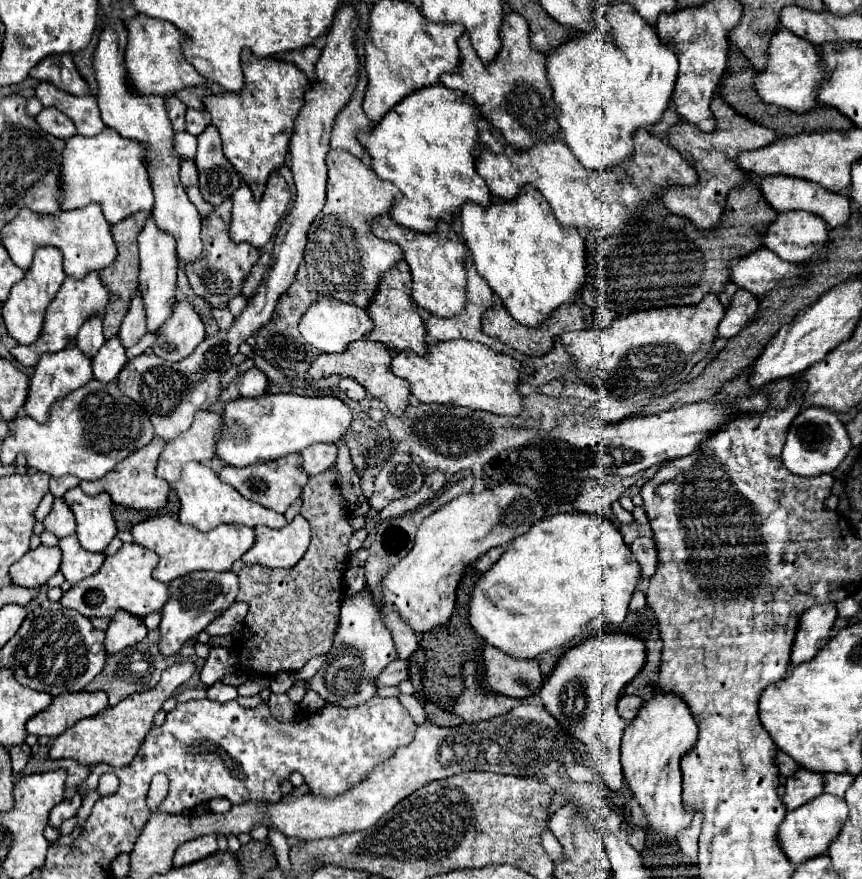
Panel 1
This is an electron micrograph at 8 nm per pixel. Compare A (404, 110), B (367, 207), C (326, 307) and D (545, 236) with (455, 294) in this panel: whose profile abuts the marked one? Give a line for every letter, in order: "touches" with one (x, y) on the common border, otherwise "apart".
A: touches (414, 229)
B: touches (384, 239)
C: apart
D: touches (465, 246)

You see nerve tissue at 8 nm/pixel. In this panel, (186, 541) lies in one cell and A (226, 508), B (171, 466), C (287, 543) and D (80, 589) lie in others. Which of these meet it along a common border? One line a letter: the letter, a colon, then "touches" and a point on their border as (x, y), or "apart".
A: touches (214, 527)
B: apart
C: touches (251, 544)
D: touches (157, 562)

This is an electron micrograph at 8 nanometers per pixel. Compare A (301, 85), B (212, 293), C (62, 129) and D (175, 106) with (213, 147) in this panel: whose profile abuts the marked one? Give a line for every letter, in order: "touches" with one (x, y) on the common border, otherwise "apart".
A: touches (225, 155)
B: touches (221, 202)
C: apart
D: apart

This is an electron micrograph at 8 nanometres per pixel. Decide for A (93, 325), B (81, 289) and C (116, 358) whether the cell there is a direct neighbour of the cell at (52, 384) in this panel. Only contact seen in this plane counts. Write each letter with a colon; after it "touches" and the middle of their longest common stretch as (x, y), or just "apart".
A: touches (82, 351)
B: touches (51, 352)
C: touches (92, 368)

